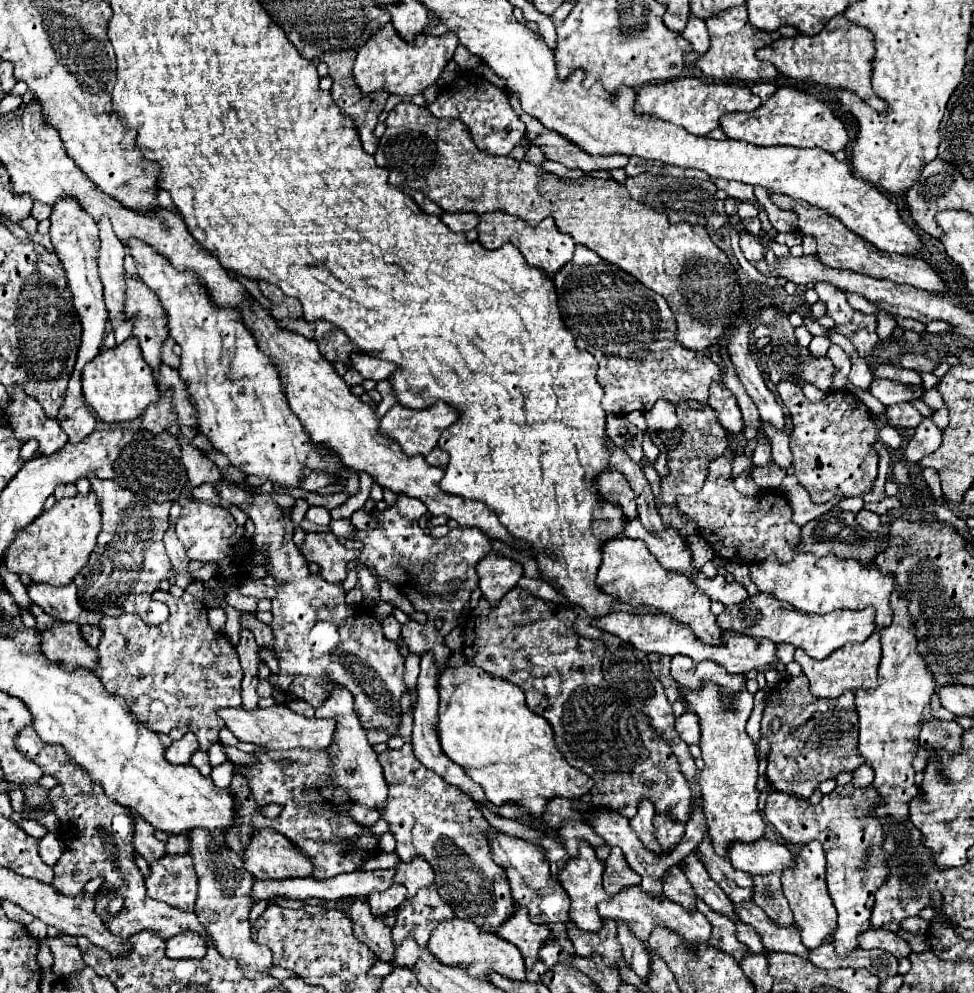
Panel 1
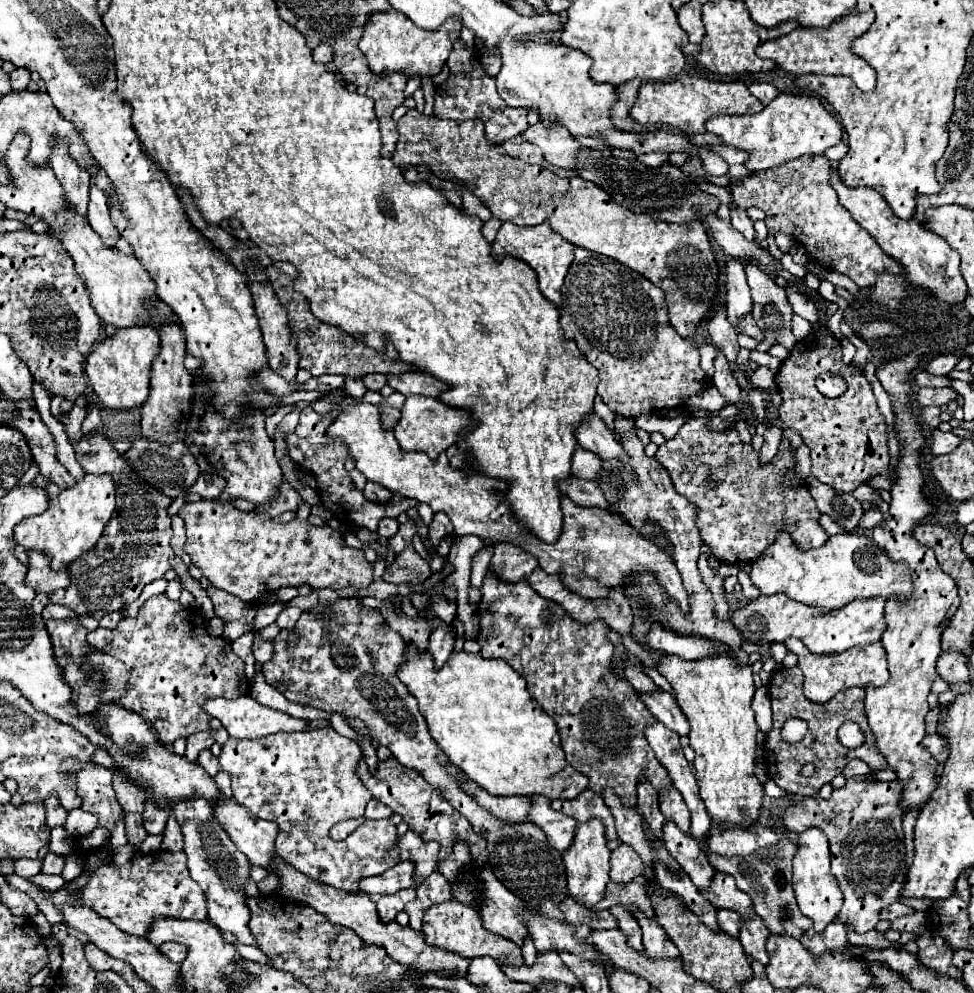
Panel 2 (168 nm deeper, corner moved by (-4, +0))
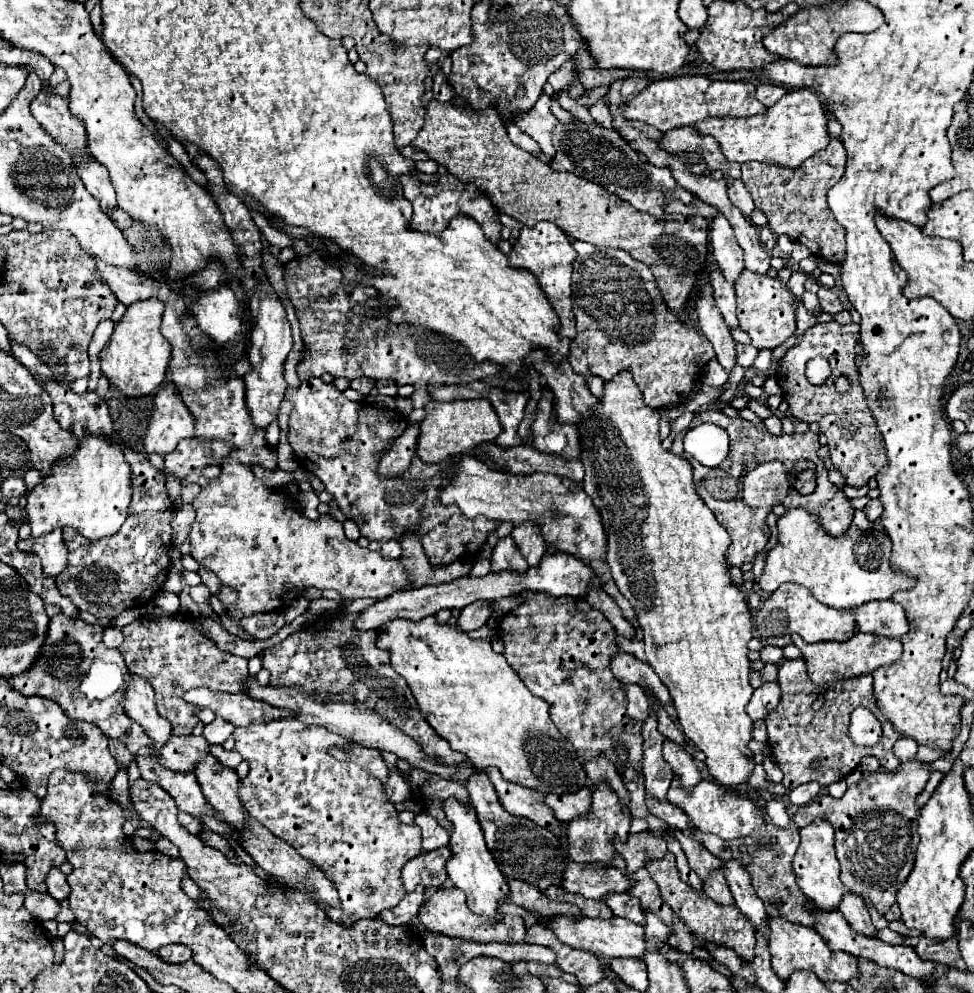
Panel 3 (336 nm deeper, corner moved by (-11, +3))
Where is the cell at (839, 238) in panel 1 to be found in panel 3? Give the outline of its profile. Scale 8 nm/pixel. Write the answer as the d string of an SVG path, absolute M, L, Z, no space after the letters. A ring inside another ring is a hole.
M830 136L830 142L816 156L808 158L800 168L782 168L766 162L744 162L742 164L742 182L754 198L758 210L768 218L768 228L776 236L790 236L792 240L806 244L814 256L820 256L828 262L844 260L844 228L834 220L826 204L826 192L832 188L844 172L846 152L838 138Z

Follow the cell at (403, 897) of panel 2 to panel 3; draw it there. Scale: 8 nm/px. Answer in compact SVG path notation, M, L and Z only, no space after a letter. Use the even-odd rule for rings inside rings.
M416 888L414 892L406 894L398 906L382 912L380 918L386 924L390 924L390 926L404 926L404 924L408 924L418 914L418 908L424 902L424 896L422 894L424 894L424 888Z

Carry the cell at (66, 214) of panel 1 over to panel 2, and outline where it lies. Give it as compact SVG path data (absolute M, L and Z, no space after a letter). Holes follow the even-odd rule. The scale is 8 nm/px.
M59 143L51 155L51 169L63 187L67 207L71 207L75 215L85 217L89 203L89 175L67 155L63 143Z

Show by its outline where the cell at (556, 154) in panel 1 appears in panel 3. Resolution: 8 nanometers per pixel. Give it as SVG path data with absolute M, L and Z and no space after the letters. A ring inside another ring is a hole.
M542 94L534 104L534 108L530 108L530 112L526 112L526 116L522 116L522 120L518 120L516 124L524 134L528 134L538 142L538 146L546 156L554 156L556 152L552 146L552 130L558 124L558 120L550 112L550 104L552 98Z

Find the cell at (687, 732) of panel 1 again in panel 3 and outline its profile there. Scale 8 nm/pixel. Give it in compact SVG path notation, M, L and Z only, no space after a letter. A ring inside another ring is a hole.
M622 650L614 652L612 662L610 662L610 670L624 684L628 684L628 682L642 684L642 682L646 682L648 690L652 690L656 694L660 704L672 702L670 696L668 696L668 690L664 688L664 684L660 684L660 678L654 674L654 670L646 662L636 660L634 654L628 654L628 652L622 652Z

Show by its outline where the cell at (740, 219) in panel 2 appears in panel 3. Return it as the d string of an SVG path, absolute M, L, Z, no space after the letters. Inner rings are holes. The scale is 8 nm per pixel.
M734 180L734 182L728 184L728 198L730 198L730 202L732 202L736 208L740 208L740 212L742 212L746 218L750 218L750 214L752 214L752 210L754 210L754 202L752 202L750 192L746 192L746 186L742 184L742 180Z

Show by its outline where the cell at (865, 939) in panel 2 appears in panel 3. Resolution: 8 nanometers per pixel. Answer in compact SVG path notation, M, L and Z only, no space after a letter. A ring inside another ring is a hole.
M844 894L842 896L842 902L838 904L838 910L844 914L846 922L860 934L866 934L866 936L874 936L874 924L870 920L870 914L868 914L868 908L864 906L864 900L862 896L854 896L854 894Z

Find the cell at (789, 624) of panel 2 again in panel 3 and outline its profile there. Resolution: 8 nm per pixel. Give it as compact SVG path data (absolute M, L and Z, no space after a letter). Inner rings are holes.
M782 584L774 594L770 594L762 602L762 608L756 614L756 626L762 638L796 632L802 636L804 642L824 642L824 640L844 642L858 632L868 632L868 634L878 634L888 638L902 638L910 630L904 608L892 600L870 602L870 604L862 604L862 608L852 608L852 610L836 610L814 600L812 592L798 584Z

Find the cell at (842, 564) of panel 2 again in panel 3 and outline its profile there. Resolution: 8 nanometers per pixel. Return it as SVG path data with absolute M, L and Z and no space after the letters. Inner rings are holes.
M788 508L786 514L778 518L778 544L766 558L766 568L760 576L760 588L770 594L784 582L802 584L816 596L816 600L832 608L858 608L870 600L888 600L894 592L906 590L914 584L908 576L898 574L890 568L890 548L892 542L880 528L860 530L852 524L842 536L834 538L822 528L818 516L810 514L806 508Z

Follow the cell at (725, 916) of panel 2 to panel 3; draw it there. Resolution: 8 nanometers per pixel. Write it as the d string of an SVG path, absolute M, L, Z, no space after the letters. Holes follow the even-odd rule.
M714 872L714 876L706 876L706 880L702 880L702 884L704 884L704 892L712 900L718 900L720 904L734 904L734 898L730 894L730 888L728 888L722 872Z

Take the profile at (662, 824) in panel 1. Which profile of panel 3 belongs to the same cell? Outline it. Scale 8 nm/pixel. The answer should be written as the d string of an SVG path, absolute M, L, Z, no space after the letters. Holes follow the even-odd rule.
M664 740L664 760L674 768L674 774L678 776L682 788L692 790L702 780L694 758L684 748L678 748L678 744L670 744L668 740Z

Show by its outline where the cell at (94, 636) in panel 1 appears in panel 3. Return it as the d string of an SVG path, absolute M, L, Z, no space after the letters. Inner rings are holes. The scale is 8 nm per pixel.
M106 628L104 630L104 644L108 648L118 648L122 644L124 636L122 636L122 630L120 628Z

